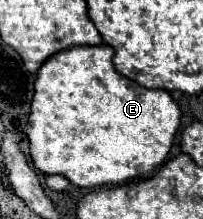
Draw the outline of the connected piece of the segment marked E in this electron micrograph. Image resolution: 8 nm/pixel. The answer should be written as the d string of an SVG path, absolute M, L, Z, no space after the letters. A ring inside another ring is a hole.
M109 45L73 47L49 57L37 71L25 133L31 145L31 159L41 173L63 175L81 189L99 189L147 179L165 163L181 125L181 107L169 91L147 89L119 75L113 67L113 55L115 51Z

